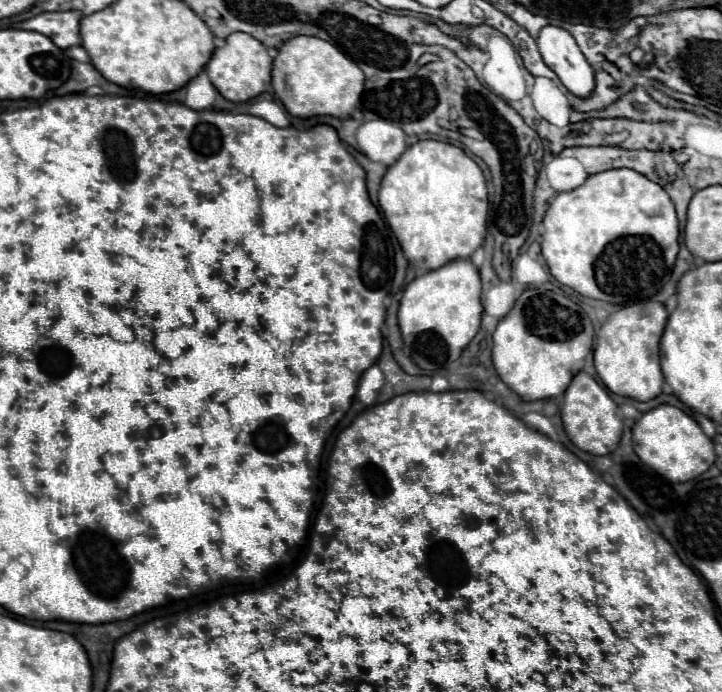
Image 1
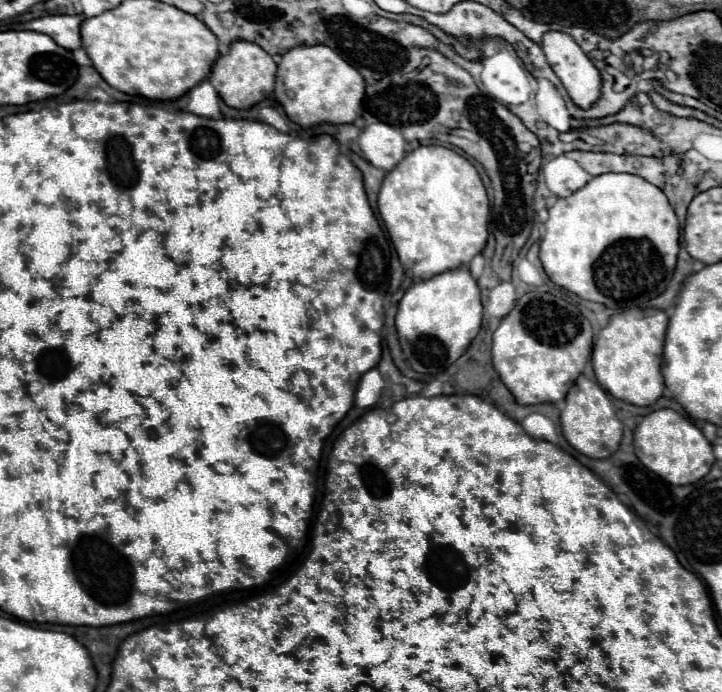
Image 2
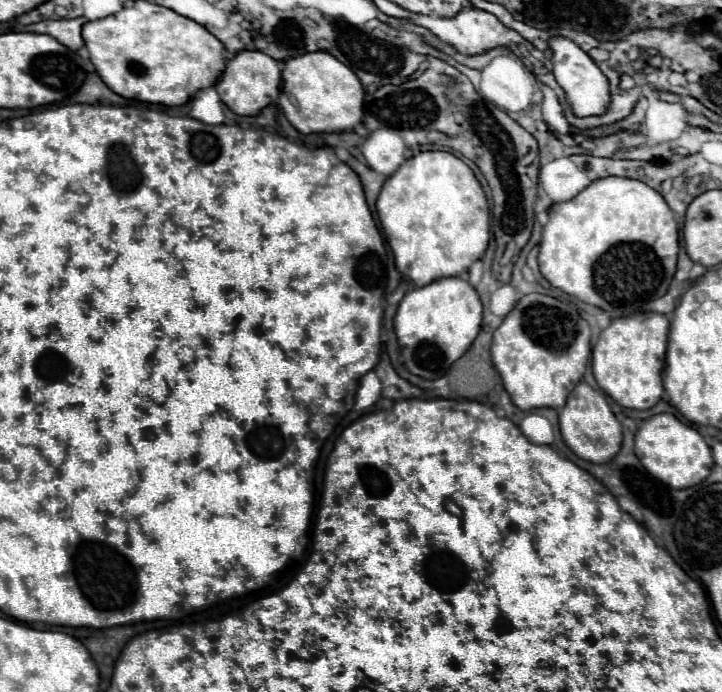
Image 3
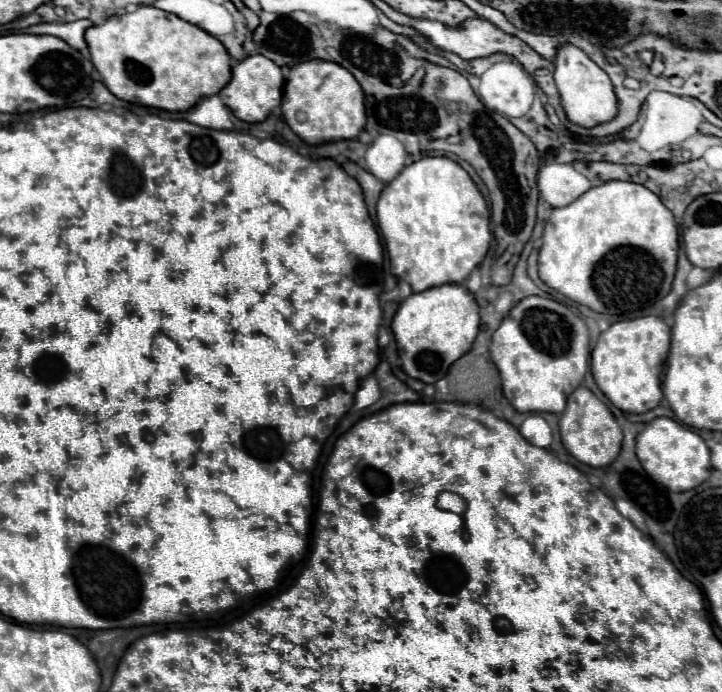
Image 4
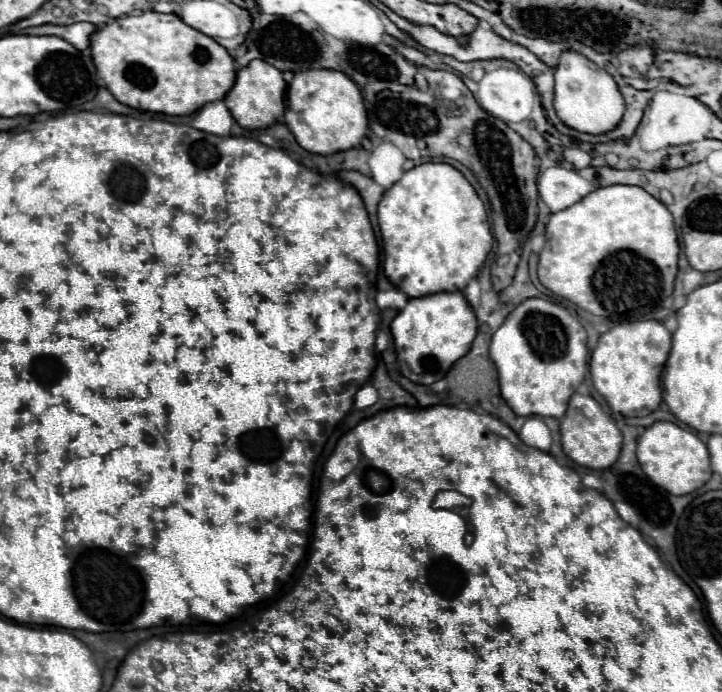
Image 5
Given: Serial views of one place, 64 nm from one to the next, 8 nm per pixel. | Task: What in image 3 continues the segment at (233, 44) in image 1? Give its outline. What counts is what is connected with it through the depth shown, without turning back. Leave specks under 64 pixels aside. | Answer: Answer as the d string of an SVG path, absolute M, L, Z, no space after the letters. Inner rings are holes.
M240 50L232 58L226 60L226 68L214 84L220 100L236 114L252 116L258 114L264 106L276 102L278 98L278 80L280 80L280 64L266 56L260 50Z

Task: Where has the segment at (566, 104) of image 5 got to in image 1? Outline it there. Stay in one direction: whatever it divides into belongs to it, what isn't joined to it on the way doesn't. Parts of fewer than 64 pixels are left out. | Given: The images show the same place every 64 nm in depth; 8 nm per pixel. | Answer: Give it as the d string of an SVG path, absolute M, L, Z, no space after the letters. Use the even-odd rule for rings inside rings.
M544 26L536 38L544 64L576 96L590 96L594 70L582 56L572 34L560 26Z

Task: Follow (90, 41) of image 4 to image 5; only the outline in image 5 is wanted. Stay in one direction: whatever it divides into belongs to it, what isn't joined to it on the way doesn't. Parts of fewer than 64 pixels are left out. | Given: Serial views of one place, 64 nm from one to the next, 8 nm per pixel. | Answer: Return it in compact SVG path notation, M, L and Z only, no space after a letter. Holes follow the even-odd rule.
M146 10L142 14L128 14L108 22L104 28L98 28L90 36L92 60L98 70L98 76L104 80L106 88L112 96L132 108L162 112L170 116L192 114L206 100L222 100L226 96L226 88L234 84L234 60L214 38L194 30L186 22L182 22L176 14L160 14L154 10Z

